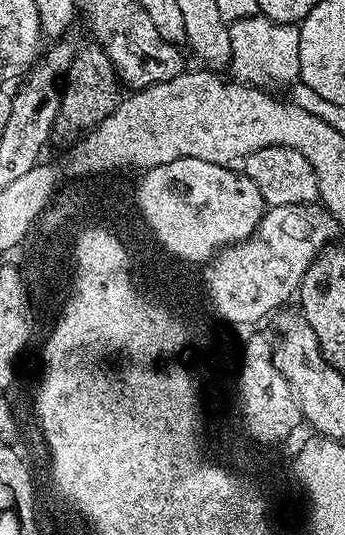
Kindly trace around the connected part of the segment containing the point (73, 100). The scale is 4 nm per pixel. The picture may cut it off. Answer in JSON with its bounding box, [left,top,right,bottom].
[54,43,120,133]

